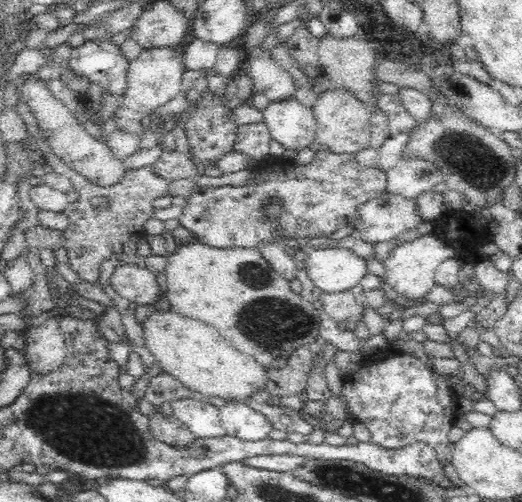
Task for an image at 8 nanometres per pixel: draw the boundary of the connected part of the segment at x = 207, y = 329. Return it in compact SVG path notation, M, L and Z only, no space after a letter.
M173 310L153 312L142 322L145 344L156 358L162 373L171 374L187 388L207 396L235 398L243 403L258 390L265 390L267 372L249 355L239 352L221 333L197 319L179 315Z

